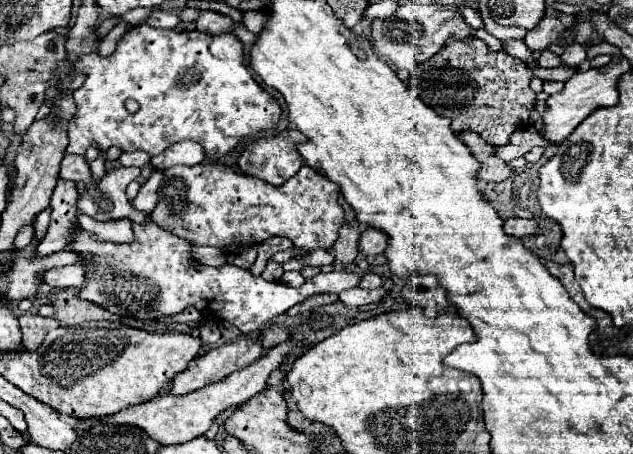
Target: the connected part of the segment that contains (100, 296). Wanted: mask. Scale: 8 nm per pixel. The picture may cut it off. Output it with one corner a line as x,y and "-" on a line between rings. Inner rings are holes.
152,222
134,224
134,234
136,238
132,244
102,244
84,230
74,234
68,248
84,254
88,260
84,266
86,284
80,290
80,298
96,302
114,314
136,316
142,320
154,320
160,314
178,314
186,306
196,306
204,316
212,314
216,318
224,318
242,334
250,334
274,316
284,314
288,308
314,294
340,294
360,282
360,276
354,272
334,270
330,274
320,272
306,280
300,288
292,288
284,282
268,282
260,276
256,278
248,270
232,264
220,268
204,266
192,260
190,242
172,236

